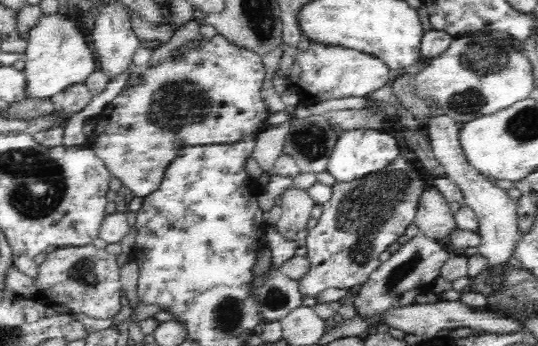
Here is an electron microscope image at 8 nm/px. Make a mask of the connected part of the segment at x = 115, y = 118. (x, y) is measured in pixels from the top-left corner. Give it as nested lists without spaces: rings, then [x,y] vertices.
[[[220,33],[204,39],[199,49],[186,53],[180,59],[168,59],[155,69],[141,73],[141,81],[120,92],[103,109],[97,118],[97,127],[90,135],[90,146],[114,177],[134,193],[146,198],[158,189],[166,166],[176,157],[176,145],[242,143],[250,137],[257,138],[270,127],[270,111],[262,97],[262,81],[266,72],[261,55],[250,51]]]

